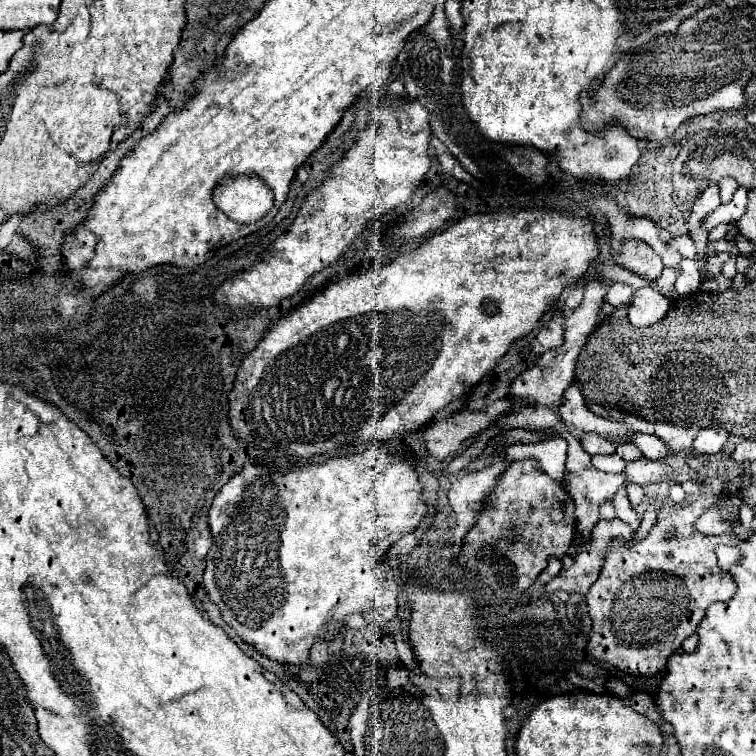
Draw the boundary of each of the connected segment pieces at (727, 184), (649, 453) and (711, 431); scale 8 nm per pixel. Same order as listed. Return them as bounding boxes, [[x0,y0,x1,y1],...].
[[719,178,739,204],[629,432,667,460],[693,426,729,454]]

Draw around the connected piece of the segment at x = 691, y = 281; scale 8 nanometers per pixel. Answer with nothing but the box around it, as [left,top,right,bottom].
[675,259,700,296]

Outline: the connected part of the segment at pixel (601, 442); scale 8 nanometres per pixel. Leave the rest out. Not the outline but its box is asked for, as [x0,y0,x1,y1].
[581,432,615,456]

